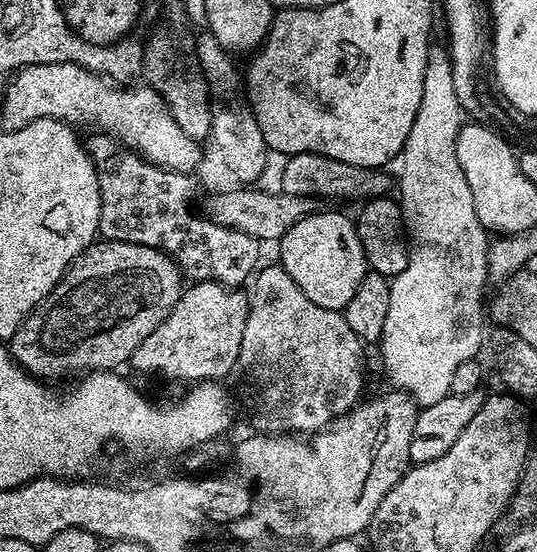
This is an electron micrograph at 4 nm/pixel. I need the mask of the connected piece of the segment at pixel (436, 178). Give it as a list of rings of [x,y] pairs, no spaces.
[[[431,44],[428,63],[424,67],[424,95],[420,95],[420,111],[416,111],[412,131],[408,131],[408,139],[400,154],[402,170],[398,177],[396,173],[396,193],[398,189],[402,219],[406,223],[410,243],[410,258],[408,267],[404,267],[400,275],[390,278],[388,316],[384,318],[380,342],[382,369],[394,384],[391,386],[397,392],[408,394],[419,407],[440,403],[440,399],[450,396],[453,373],[460,363],[475,360],[481,349],[483,352],[484,334],[488,329],[488,313],[484,308],[488,286],[488,231],[476,215],[472,190],[468,187],[468,179],[464,179],[460,159],[456,159],[456,139],[463,124],[464,114],[456,96],[456,79],[452,79],[450,50],[445,44]]]

